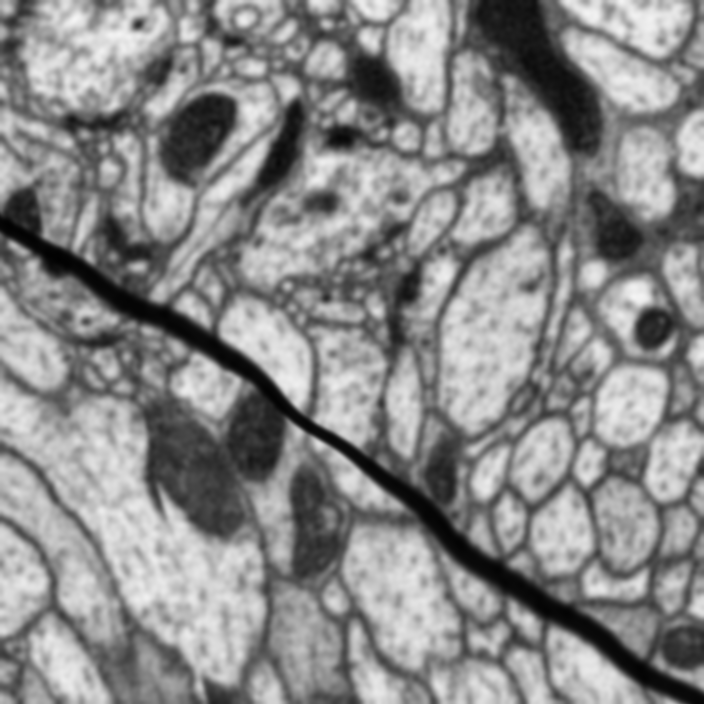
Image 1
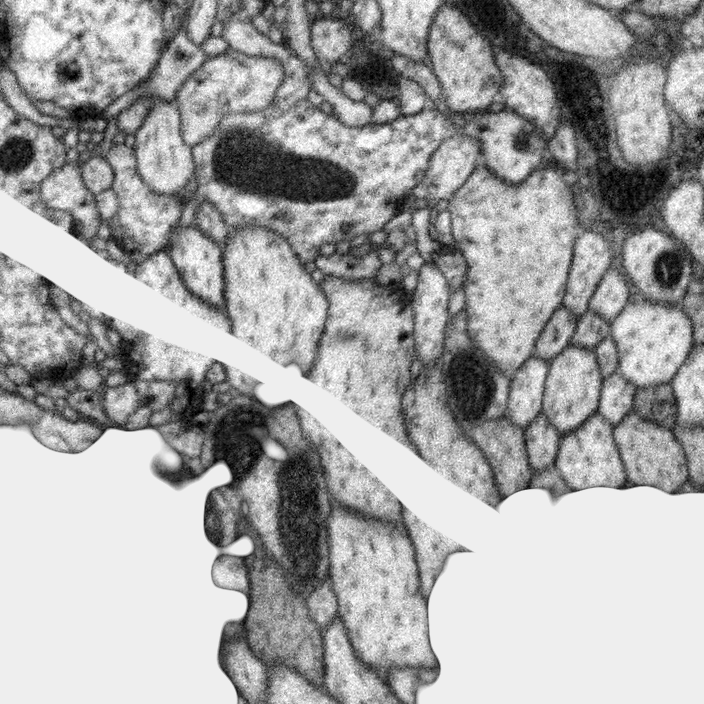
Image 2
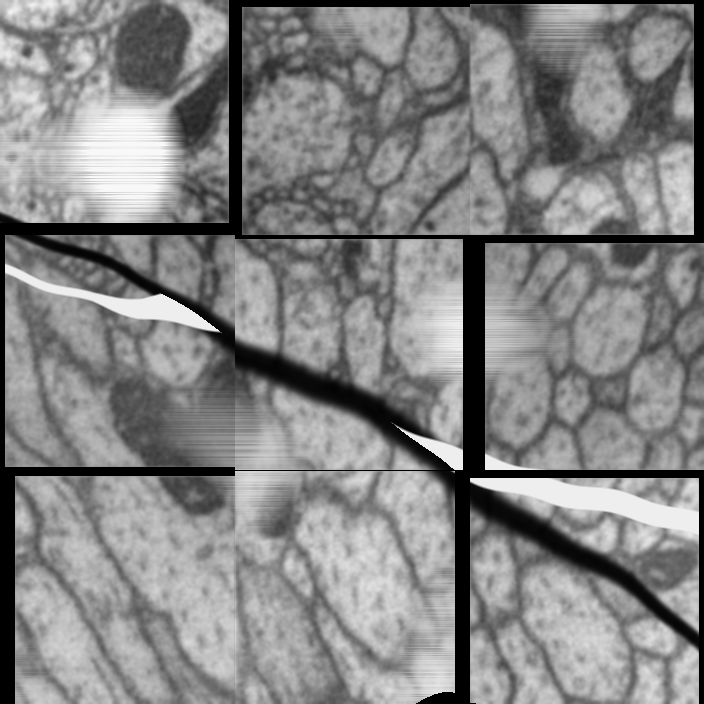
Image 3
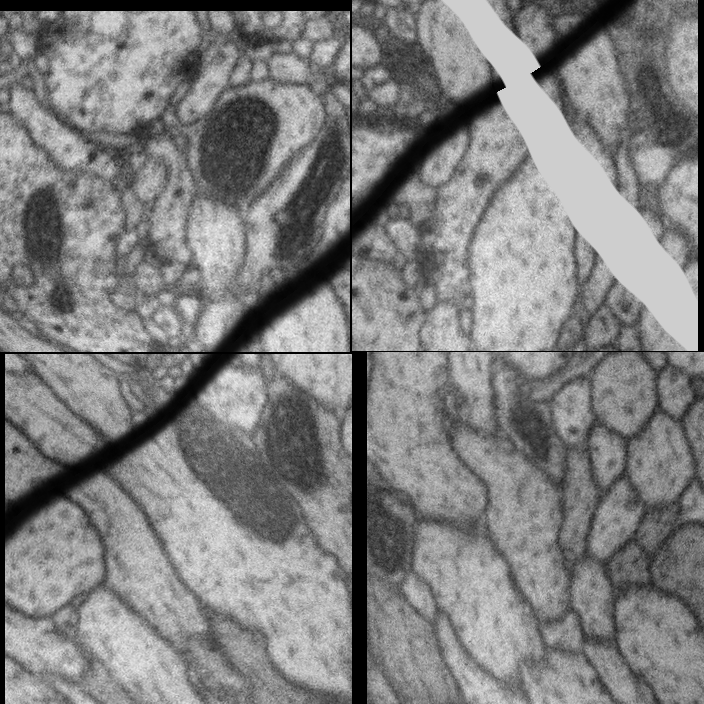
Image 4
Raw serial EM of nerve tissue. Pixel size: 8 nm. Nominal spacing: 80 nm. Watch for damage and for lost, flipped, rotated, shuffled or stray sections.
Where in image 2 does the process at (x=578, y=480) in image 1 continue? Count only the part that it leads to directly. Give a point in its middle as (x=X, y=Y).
(x=617, y=397)

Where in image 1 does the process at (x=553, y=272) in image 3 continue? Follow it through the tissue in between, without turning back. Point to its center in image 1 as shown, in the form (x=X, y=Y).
(x=578, y=329)

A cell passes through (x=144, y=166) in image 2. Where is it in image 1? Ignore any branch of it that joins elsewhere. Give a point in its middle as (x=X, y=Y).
(x=167, y=204)

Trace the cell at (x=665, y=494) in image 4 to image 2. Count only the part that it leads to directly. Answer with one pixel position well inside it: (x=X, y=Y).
(x=587, y=459)

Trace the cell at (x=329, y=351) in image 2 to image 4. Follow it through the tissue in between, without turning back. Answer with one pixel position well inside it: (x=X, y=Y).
(x=396, y=428)

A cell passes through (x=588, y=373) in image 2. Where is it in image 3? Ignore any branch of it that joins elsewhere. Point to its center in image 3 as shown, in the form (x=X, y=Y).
(x=521, y=392)

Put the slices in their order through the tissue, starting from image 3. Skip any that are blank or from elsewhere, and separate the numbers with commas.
3, 4, 1, 2

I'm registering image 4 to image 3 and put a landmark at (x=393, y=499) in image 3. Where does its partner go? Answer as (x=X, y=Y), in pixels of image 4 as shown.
(x=503, y=548)

